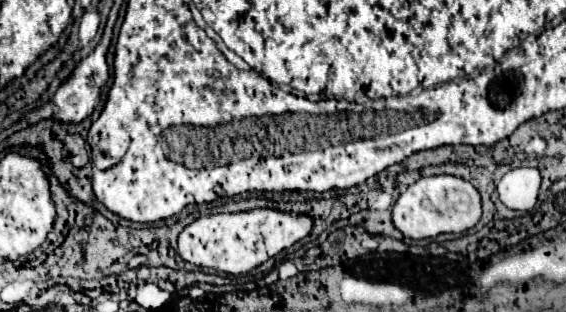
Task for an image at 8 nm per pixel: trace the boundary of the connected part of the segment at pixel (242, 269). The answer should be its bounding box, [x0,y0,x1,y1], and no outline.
[179,208,313,274]

